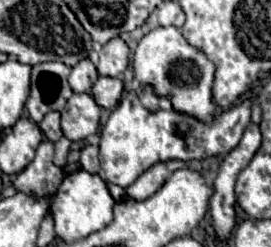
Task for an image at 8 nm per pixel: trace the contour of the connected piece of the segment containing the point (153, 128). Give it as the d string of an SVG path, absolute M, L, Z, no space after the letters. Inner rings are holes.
M140 87L126 93L118 107L108 117L108 123L100 133L100 165L106 181L120 187L132 185L146 169L162 161L200 161L210 155L226 155L250 125L252 99L244 99L240 105L214 117L210 125L174 111L166 97L156 97L152 87Z

